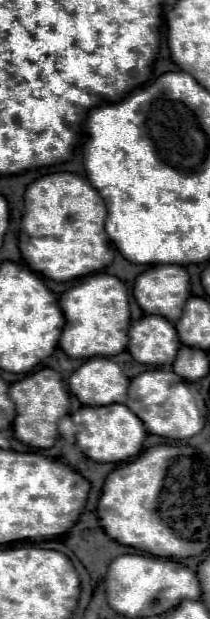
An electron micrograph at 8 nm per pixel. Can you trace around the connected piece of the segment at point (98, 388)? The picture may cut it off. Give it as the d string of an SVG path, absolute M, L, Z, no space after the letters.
M92 357L72 373L68 387L82 405L112 405L126 401L128 379L114 361Z

